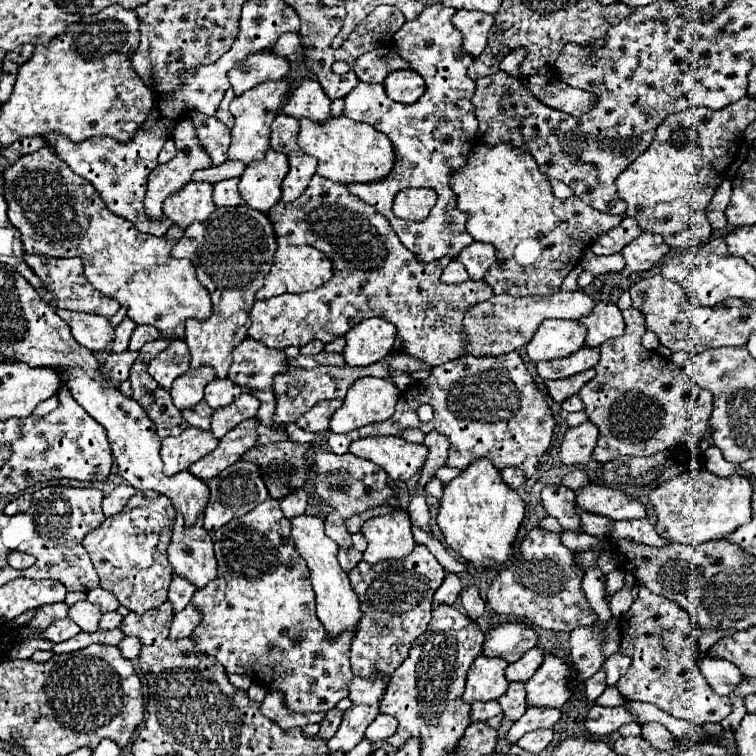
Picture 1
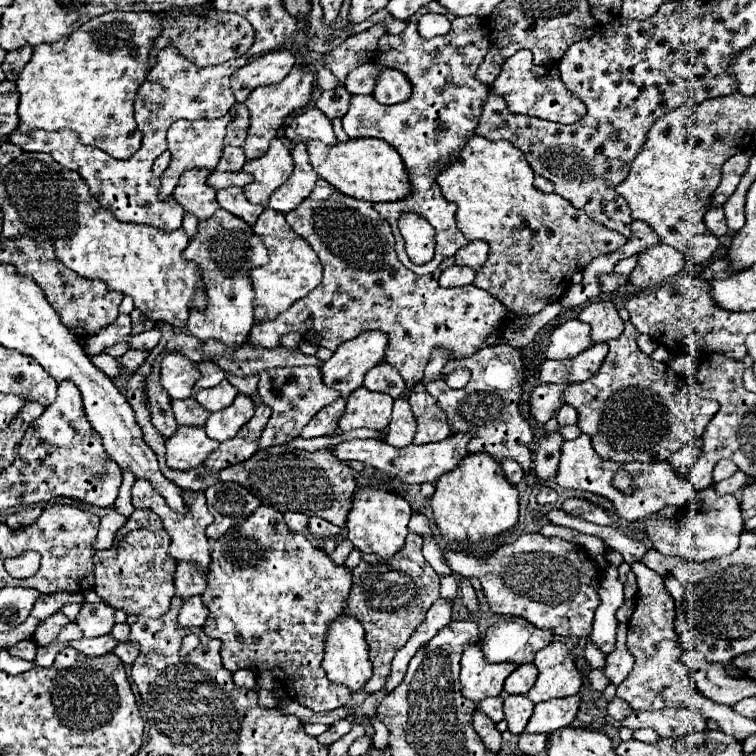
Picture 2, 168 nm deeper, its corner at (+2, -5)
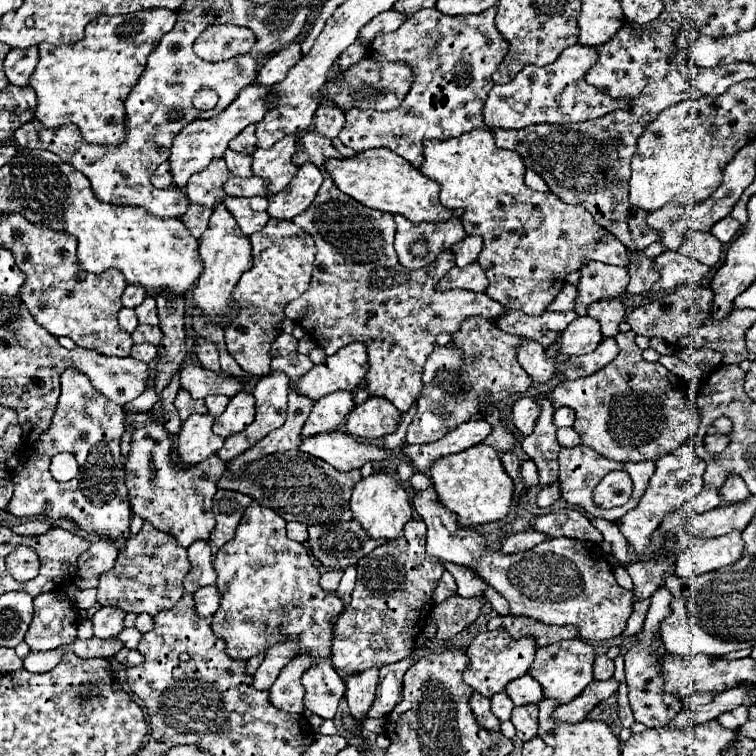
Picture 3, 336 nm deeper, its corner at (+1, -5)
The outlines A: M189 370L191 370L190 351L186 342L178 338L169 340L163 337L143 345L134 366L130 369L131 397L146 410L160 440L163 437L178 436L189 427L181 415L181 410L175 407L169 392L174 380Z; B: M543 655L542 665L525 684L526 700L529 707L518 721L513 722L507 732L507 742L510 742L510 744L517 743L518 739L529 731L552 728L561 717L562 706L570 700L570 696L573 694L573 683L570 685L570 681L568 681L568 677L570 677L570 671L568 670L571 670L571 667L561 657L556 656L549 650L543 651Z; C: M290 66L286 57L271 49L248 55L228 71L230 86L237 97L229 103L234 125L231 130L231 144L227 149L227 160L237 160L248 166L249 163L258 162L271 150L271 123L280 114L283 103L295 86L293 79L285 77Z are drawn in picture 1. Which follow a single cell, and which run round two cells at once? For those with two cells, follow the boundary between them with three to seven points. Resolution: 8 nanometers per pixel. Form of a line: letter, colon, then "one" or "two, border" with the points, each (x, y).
A: two, border (171, 340), (168, 346), (154, 356), (146, 367), (147, 372), (168, 391)
B: two, border (529, 706), (549, 705), (560, 708)
C: two, border (284, 77), (264, 81), (237, 96)

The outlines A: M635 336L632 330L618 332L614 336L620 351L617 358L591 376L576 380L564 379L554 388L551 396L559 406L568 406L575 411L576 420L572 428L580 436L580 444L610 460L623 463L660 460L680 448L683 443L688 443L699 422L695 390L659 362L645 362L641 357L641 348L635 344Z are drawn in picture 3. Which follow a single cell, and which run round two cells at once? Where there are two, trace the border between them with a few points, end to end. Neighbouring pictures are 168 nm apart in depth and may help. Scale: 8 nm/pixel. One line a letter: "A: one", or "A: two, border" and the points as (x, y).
A: one

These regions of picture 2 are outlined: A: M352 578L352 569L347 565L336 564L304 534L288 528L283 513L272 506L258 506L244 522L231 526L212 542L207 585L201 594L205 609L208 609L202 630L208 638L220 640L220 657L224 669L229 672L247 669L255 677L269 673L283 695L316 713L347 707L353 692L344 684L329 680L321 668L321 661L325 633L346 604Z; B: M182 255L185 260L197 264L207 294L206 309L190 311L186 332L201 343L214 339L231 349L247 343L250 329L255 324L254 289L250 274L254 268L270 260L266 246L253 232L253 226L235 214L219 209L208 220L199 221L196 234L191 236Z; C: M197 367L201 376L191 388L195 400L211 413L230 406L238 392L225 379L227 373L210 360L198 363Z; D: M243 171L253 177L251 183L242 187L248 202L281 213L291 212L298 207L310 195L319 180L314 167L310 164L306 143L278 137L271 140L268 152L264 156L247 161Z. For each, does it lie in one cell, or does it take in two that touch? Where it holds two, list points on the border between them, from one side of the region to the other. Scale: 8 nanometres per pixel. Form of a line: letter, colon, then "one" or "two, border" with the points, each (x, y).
A: one
B: one
C: two, border (224, 379), (215, 385), (201, 388), (193, 395)
D: two, border (286, 140), (290, 147), (293, 169), (283, 184), (269, 197), (268, 206)

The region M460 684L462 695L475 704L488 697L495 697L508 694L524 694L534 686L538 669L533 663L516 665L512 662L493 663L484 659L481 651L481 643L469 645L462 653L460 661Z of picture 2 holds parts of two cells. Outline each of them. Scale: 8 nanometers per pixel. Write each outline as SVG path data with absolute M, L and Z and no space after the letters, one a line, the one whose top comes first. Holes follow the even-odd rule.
M480 642L464 649L460 666L462 695L475 704L488 697L504 695L506 678L517 667L512 662L493 663L485 660Z
M525 663L517 665L514 672L506 678L503 693L508 694L524 694L530 691L534 686L538 676L538 669L533 663Z

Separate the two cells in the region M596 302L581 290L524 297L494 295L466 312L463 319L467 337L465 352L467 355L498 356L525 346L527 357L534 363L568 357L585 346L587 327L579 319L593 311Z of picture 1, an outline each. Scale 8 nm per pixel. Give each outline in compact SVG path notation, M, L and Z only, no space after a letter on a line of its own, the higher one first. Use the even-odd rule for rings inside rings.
M581 290L574 292L557 291L553 295L534 295L512 297L512 295L494 295L491 299L474 304L463 319L467 337L467 355L498 356L511 353L527 345L534 337L541 323L548 319L578 321L593 311L596 302L593 297Z
M548 319L525 345L527 357L534 363L568 357L585 346L586 334L579 320Z

